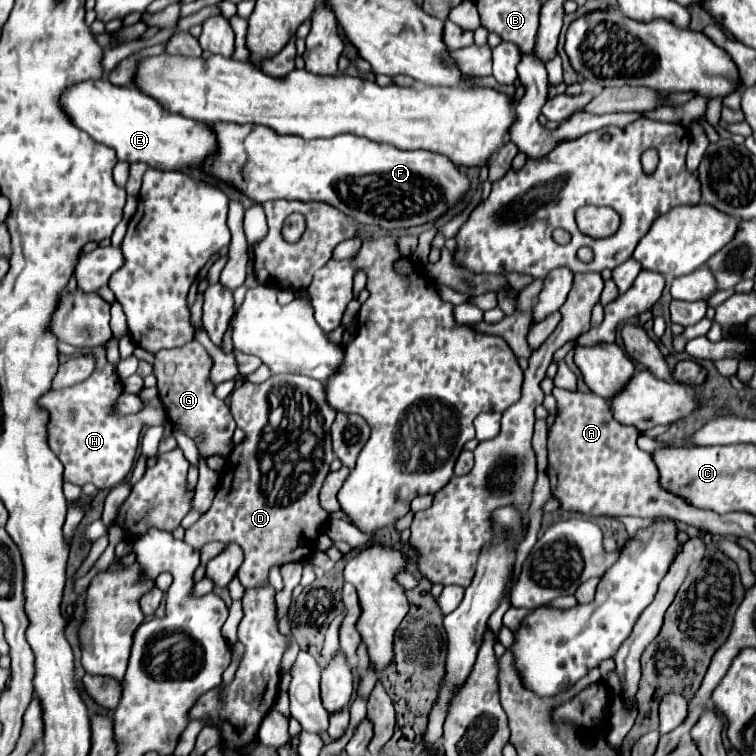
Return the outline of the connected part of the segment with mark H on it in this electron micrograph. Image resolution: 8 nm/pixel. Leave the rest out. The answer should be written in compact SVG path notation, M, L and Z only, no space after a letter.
M106 363L104 369L94 371L86 381L60 391L50 389L38 399L40 407L50 415L46 437L50 449L64 465L64 481L78 487L94 483L98 489L120 485L134 467L142 427L164 423L162 407L148 407L138 415L120 415L116 411L116 399L123 390L116 365Z

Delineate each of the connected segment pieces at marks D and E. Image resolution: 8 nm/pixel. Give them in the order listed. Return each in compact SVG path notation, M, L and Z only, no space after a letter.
M276 375L262 385L244 383L230 395L230 409L236 425L246 433L246 439L236 445L232 455L226 459L220 475L220 487L210 511L202 515L190 529L186 529L184 541L196 551L210 541L240 545L244 551L244 563L236 576L244 587L260 587L268 585L268 573L272 567L298 563L310 557L326 519L330 519L330 513L326 513L318 503L318 493L334 459L330 425L336 417L336 411L326 403L324 385L302 375Z
M108 79L68 87L60 95L60 107L78 129L86 131L94 141L112 147L120 161L142 161L152 169L176 171L182 167L200 167L216 151L216 137L208 123L164 111L152 97L136 91L136 87L112 85Z

